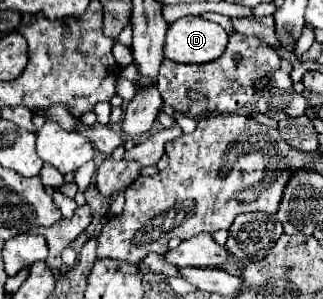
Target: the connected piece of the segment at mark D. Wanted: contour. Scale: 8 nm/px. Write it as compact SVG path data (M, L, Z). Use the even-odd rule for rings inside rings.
M201 16L175 20L167 30L165 56L183 64L205 64L217 60L229 42L229 34Z

